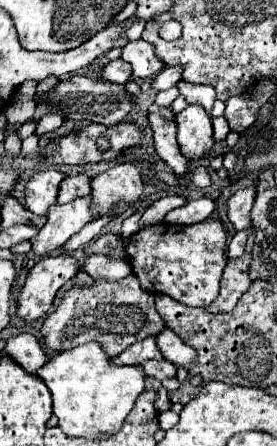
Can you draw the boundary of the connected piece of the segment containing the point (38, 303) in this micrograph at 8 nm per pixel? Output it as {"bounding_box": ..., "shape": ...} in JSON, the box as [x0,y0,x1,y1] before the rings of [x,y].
{"bounding_box":[16,254,78,322],"shape":[[[70,254],[44,256],[26,276],[26,284],[16,300],[16,314],[24,322],[34,322],[50,310],[56,292],[76,276],[78,266]]]}

